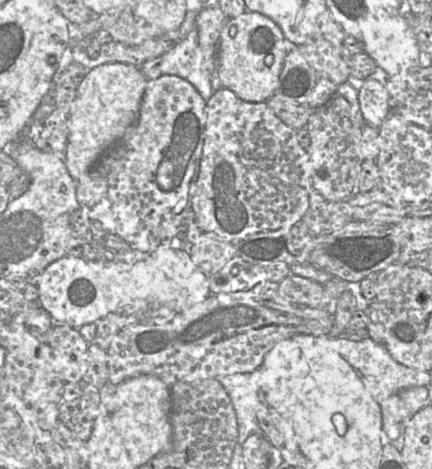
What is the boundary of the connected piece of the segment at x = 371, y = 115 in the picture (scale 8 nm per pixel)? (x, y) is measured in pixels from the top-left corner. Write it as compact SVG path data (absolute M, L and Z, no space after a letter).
M374 78L364 80L359 90L359 103L364 119L374 127L380 128L389 116L389 93Z

